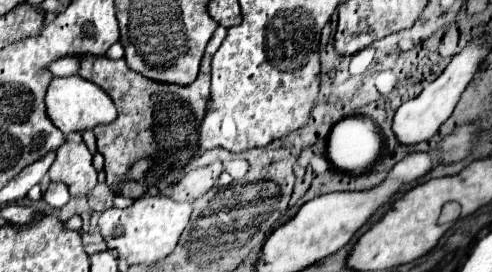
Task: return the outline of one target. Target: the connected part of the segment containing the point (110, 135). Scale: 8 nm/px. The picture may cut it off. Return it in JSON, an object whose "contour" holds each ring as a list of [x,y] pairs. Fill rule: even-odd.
{"contour":[[[218,27],[206,47],[206,53],[204,53],[204,59],[202,59],[202,65],[200,65],[200,75],[198,79],[192,83],[192,85],[172,85],[172,83],[158,83],[158,81],[152,81],[152,79],[146,79],[144,75],[132,71],[124,59],[118,59],[118,61],[112,61],[108,57],[88,57],[82,61],[82,67],[80,67],[80,77],[96,83],[98,87],[104,87],[108,91],[108,95],[112,95],[112,101],[116,103],[118,107],[118,119],[116,123],[110,123],[108,127],[96,127],[94,129],[94,135],[96,135],[96,141],[98,141],[98,153],[104,155],[106,159],[106,165],[104,165],[104,173],[106,173],[106,185],[114,191],[114,195],[122,195],[122,197],[130,197],[130,199],[140,199],[146,189],[150,185],[156,183],[156,177],[162,173],[162,177],[174,169],[176,165],[192,159],[196,155],[196,147],[198,147],[198,129],[204,121],[204,113],[206,113],[206,101],[210,97],[210,61],[212,61],[212,55],[218,51],[218,47],[222,45],[222,41],[226,39],[226,27]],[[188,117],[196,117],[196,147],[184,147],[184,145],[190,145],[194,141],[194,131],[190,133],[182,133],[180,131],[174,131],[176,125],[180,125],[184,119]],[[158,151],[158,167],[150,167],[146,177],[134,181],[134,179],[128,179],[128,171],[130,167],[140,161],[140,159],[150,159],[154,157]]]}

